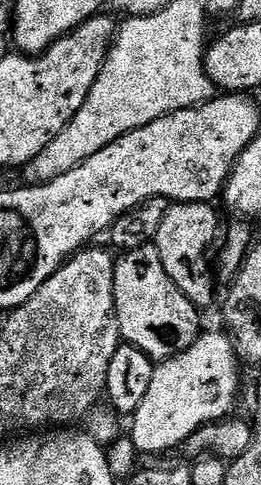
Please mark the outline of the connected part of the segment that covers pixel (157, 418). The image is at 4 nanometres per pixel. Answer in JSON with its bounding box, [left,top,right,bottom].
[130,333,242,454]

